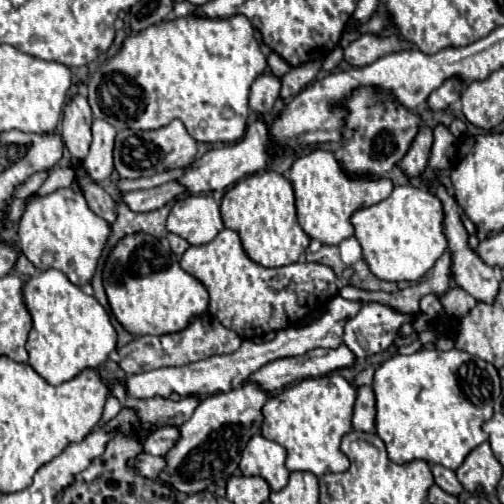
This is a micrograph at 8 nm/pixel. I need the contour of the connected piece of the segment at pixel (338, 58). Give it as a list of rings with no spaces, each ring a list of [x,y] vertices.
[[[336,47],[324,60],[322,69],[326,72],[332,72],[339,66],[339,63],[343,60],[343,49]]]

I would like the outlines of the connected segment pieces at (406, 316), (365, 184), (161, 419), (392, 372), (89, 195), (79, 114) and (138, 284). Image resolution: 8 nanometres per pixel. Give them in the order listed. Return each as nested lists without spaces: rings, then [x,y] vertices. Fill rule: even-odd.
[[[365,303],[361,311],[345,323],[345,345],[355,357],[371,357],[387,351],[399,329],[405,323],[413,323],[417,313],[401,313],[383,303]]]
[[[315,149],[309,155],[299,157],[291,167],[289,179],[295,189],[299,225],[311,239],[321,241],[323,245],[339,245],[341,241],[353,237],[353,225],[349,221],[351,215],[359,209],[381,203],[393,191],[393,183],[387,177],[381,177],[377,181],[347,177],[343,169],[337,165],[333,153],[321,149]]]
[[[127,397],[123,401],[123,407],[133,409],[141,423],[151,423],[157,427],[183,425],[193,415],[197,405],[199,405],[197,397],[183,397],[177,403],[163,397],[153,397],[153,399]]]
[[[423,349],[413,355],[395,355],[385,361],[373,379],[375,391],[375,407],[377,407],[377,435],[385,441],[389,459],[397,465],[405,465],[411,461],[427,461],[431,465],[443,465],[447,469],[457,471],[465,457],[487,441],[487,433],[483,433],[481,425],[493,417],[493,401],[501,393],[501,379],[493,363],[473,357],[465,351],[451,349]]]
[[[77,173],[77,179],[83,185],[89,209],[95,215],[99,215],[101,219],[105,219],[107,223],[115,223],[115,219],[117,219],[117,203],[115,203],[115,199],[107,191],[103,191],[99,185],[89,181],[89,177],[85,177],[83,173]]]
[[[73,95],[63,109],[63,141],[73,157],[73,163],[81,163],[91,147],[91,107],[85,95]]]
[[[135,233],[133,237],[123,237],[119,245],[109,253],[107,263],[103,267],[103,285],[107,291],[109,305],[117,321],[131,333],[131,335],[167,335],[185,329],[195,317],[207,313],[209,307],[209,293],[193,275],[179,267],[179,257],[167,251],[159,239],[145,237]]]

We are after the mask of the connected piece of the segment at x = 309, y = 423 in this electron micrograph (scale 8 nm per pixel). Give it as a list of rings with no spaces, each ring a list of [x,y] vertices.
[[[325,375],[325,377],[311,377],[303,379],[297,385],[283,389],[281,393],[273,395],[263,409],[263,427],[261,435],[271,439],[287,449],[285,467],[289,471],[309,471],[317,477],[325,473],[343,473],[349,469],[349,459],[341,451],[341,439],[351,433],[351,419],[353,419],[353,405],[357,399],[357,389],[341,375]]]

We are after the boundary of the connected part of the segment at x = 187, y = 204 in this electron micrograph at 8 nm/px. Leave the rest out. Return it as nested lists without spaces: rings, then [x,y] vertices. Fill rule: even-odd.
[[[207,195],[179,197],[167,217],[167,231],[183,237],[189,245],[211,243],[223,229],[219,205]]]

